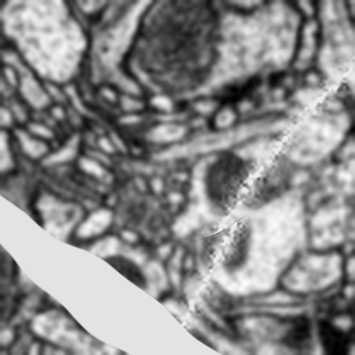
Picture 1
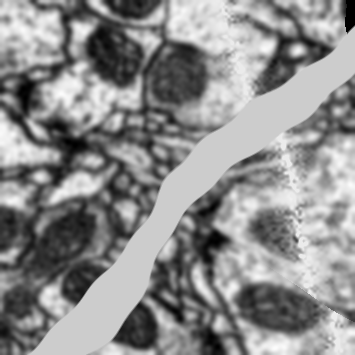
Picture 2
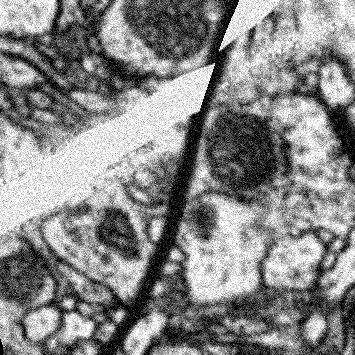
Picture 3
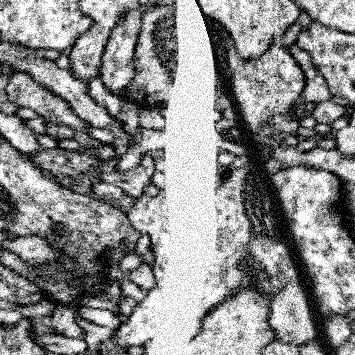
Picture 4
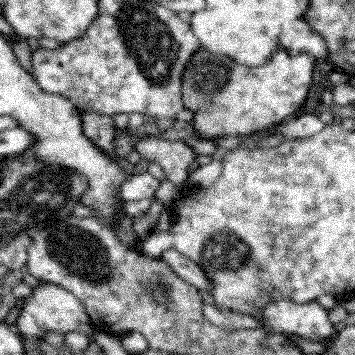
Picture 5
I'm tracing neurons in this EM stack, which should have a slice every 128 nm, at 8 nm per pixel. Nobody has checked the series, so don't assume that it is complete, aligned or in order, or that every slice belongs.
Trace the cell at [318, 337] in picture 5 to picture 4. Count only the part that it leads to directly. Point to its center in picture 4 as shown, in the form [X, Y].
[299, 313]

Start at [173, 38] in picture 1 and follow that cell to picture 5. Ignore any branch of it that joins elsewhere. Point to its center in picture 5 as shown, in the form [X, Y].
[228, 98]

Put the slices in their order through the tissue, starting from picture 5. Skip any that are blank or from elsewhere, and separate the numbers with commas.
5, 2, 4, 3, 1

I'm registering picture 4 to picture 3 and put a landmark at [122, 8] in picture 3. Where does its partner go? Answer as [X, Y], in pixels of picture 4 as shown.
[154, 26]

